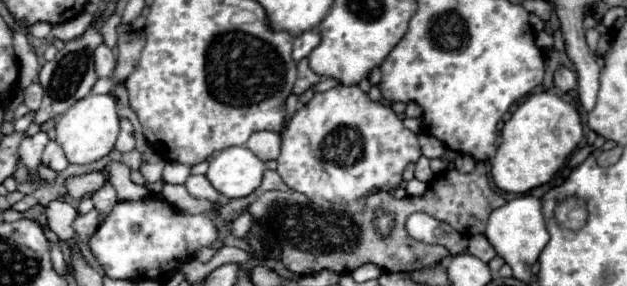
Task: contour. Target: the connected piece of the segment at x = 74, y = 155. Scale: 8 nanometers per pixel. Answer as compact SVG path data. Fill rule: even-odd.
M99 94L99 96L87 96L75 102L59 120L55 126L55 142L63 148L67 160L71 164L89 164L103 156L107 156L117 140L119 134L119 116L115 108L115 98L111 94Z

